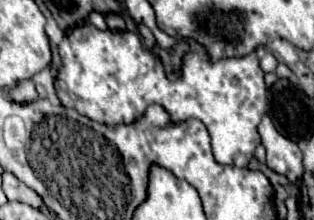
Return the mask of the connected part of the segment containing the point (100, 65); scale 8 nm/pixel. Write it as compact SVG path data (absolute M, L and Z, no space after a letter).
M82 24L66 32L62 42L58 44L58 52L62 62L58 68L54 88L64 108L74 108L80 114L104 124L130 124L140 114L144 114L146 106L158 102L170 114L174 114L176 122L182 122L186 118L198 118L206 124L212 138L212 152L216 156L216 162L244 168L254 158L254 150L260 144L260 136L256 128L262 116L266 114L264 72L260 68L260 60L256 54L210 62L206 52L188 52L184 58L182 78L170 82L164 74L160 58L152 56L148 50L142 48L140 36L136 32L112 32L112 30L100 30L92 24Z

